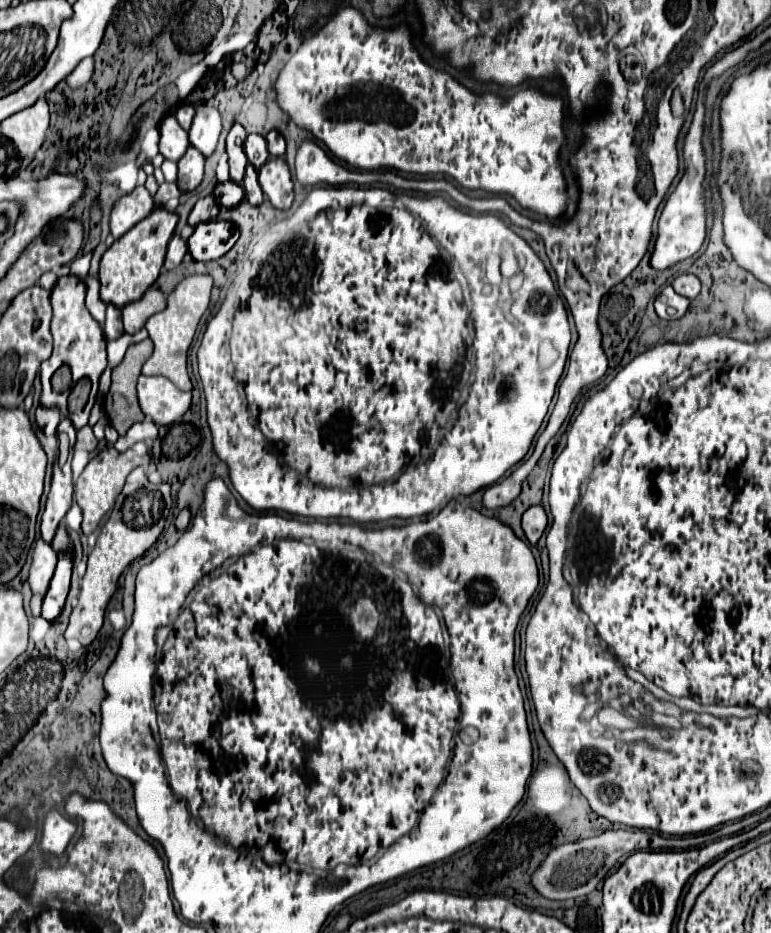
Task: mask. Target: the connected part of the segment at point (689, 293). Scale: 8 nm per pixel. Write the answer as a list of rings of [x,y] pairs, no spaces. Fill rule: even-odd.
[[[688,273],[676,277],[672,281],[672,287],[674,287],[674,291],[678,295],[682,295],[686,299],[694,299],[700,293],[700,281],[698,281],[698,277],[696,275],[688,275]]]

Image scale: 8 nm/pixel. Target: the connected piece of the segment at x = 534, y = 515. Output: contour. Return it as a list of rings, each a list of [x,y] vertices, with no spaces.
[[[534,505],[530,507],[524,515],[522,515],[522,529],[524,529],[524,535],[526,539],[536,545],[538,539],[542,537],[544,529],[546,529],[546,513],[544,513],[544,507],[542,505]]]

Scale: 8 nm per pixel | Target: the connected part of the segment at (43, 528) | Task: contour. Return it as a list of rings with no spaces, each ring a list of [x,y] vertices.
[[[56,461],[54,471],[52,471],[50,493],[46,497],[46,507],[44,507],[42,521],[40,521],[40,533],[42,533],[44,541],[52,541],[54,531],[60,525],[60,521],[66,515],[70,505],[72,505],[72,471],[70,471],[70,463],[66,461],[64,465],[58,465],[58,461]]]

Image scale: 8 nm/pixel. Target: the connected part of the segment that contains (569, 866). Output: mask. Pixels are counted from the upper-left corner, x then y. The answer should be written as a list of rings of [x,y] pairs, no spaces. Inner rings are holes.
[[[606,831],[602,835],[582,839],[576,843],[566,843],[548,853],[548,857],[540,863],[540,867],[532,873],[530,885],[546,899],[552,901],[564,901],[564,899],[576,899],[582,895],[588,895],[596,889],[596,885],[608,877],[620,859],[634,851],[650,849],[650,851],[660,851],[660,849],[690,849],[700,845],[700,835],[696,837],[666,837],[658,833],[648,833],[648,831]]]

